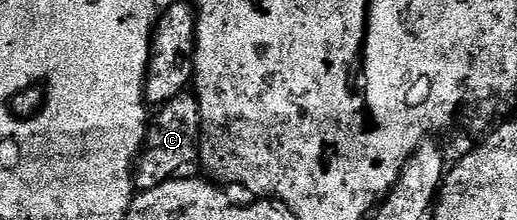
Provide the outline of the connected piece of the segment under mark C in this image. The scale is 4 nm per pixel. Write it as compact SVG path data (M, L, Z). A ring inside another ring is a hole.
M190 91L182 92L167 104L162 105L148 123L147 136L143 139L143 149L135 160L131 183L136 193L148 192L165 182L176 179L182 168L199 160L199 142L203 134L203 119L199 109L199 99Z

